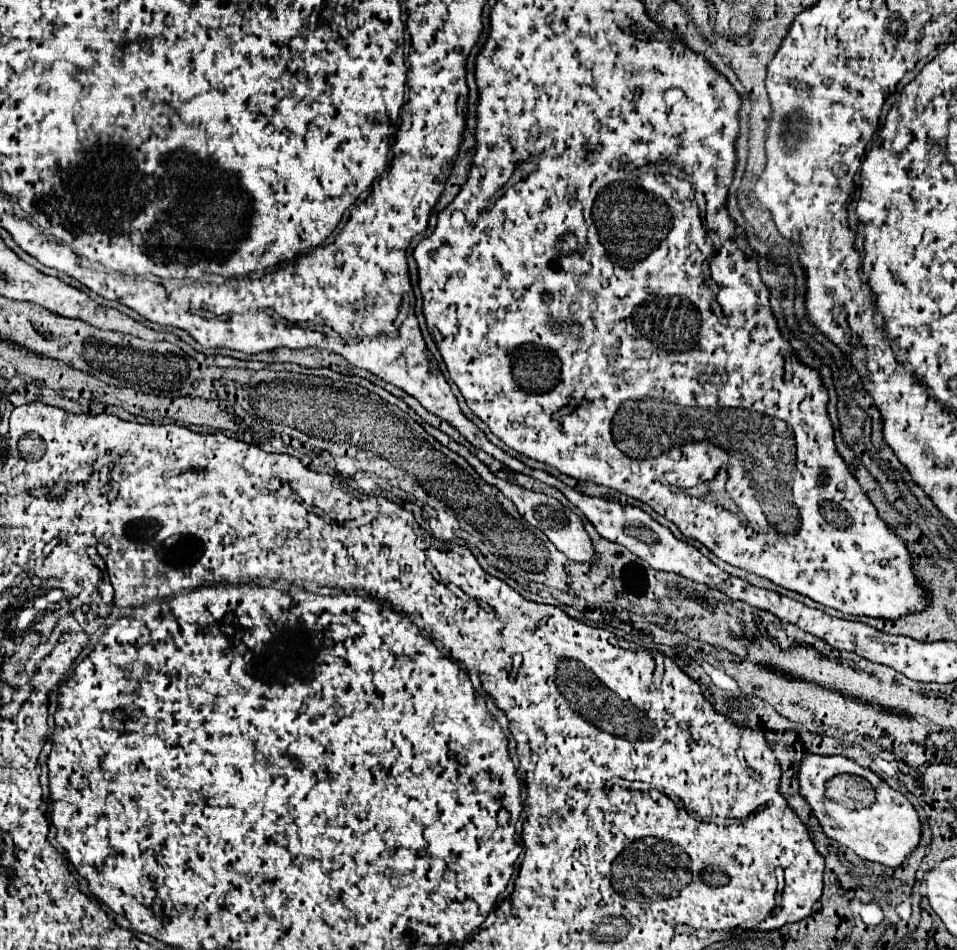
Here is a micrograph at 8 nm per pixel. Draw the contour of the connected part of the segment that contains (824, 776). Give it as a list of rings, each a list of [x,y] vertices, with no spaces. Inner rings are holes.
[[[808,755],[800,761],[798,769],[798,789],[800,797],[810,803],[812,813],[820,821],[824,835],[846,849],[852,849],[858,857],[868,861],[878,861],[888,867],[898,867],[906,859],[906,855],[918,845],[920,841],[920,821],[910,805],[910,801],[896,789],[888,787],[876,773],[858,763],[840,757],[840,755]]]

